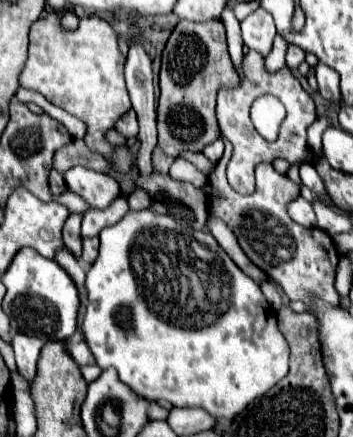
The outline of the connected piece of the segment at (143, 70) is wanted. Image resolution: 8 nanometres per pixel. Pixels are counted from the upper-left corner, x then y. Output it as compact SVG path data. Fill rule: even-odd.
M132 43L128 51L126 85L132 99L132 107L140 123L138 139L142 145L136 157L136 169L140 177L148 177L152 175L150 155L156 145L156 101L154 101L154 87L152 87L150 57L138 43Z

